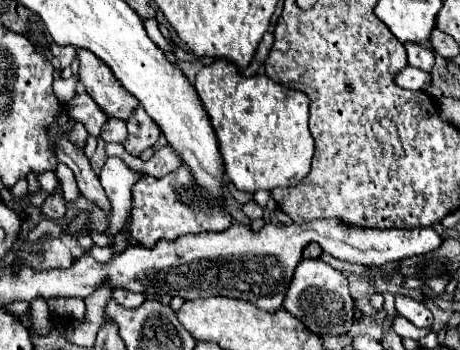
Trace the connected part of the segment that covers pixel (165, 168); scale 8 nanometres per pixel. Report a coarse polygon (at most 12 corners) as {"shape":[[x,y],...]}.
{"shape":[[121,144],[106,145],[106,154],[129,167],[162,178],[182,166],[178,154],[164,146],[144,162]]}

